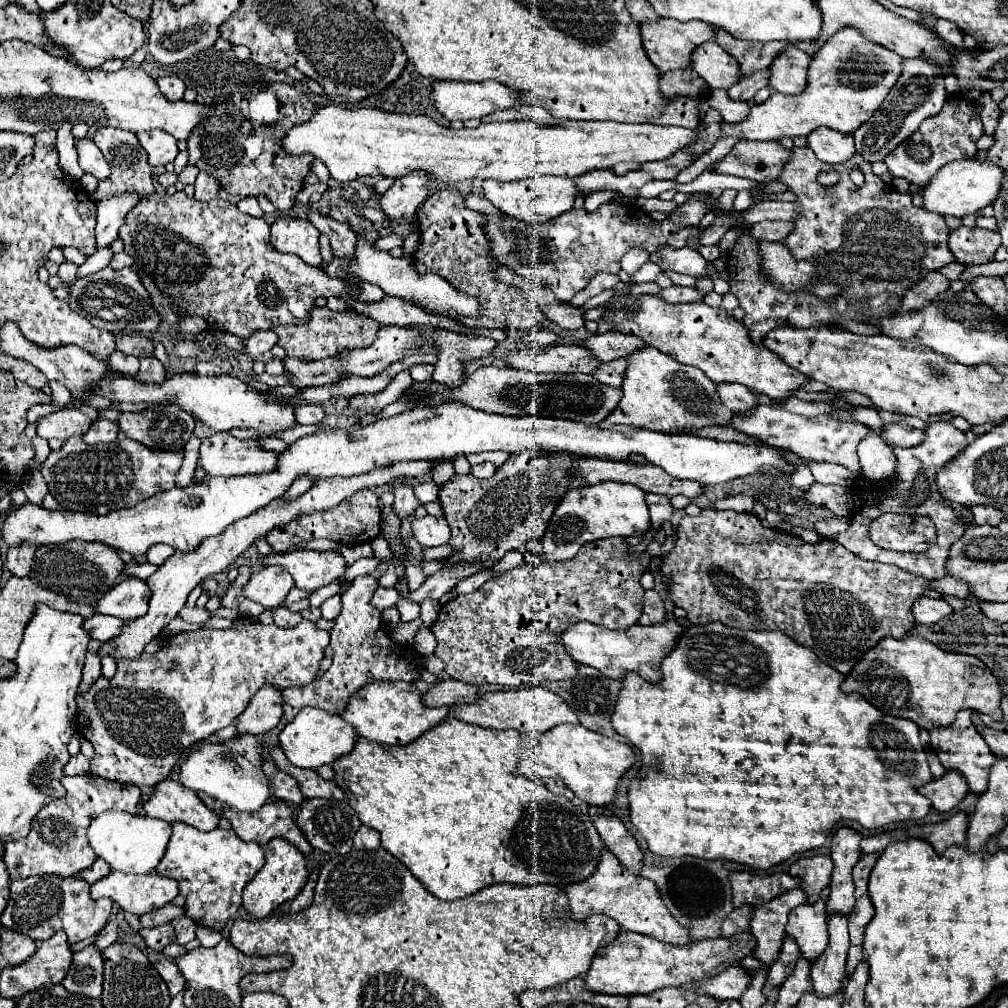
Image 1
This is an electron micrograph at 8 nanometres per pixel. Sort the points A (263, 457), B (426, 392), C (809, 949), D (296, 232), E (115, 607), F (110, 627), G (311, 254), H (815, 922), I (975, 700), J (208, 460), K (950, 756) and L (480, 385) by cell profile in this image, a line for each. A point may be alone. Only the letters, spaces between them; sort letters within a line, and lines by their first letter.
A J
B L
C H
D G
E
F
I
K

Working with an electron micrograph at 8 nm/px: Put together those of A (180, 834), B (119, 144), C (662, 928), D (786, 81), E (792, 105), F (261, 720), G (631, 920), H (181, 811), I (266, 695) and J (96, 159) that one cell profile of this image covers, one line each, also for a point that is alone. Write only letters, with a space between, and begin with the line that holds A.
A
B
C G
D
E
F I
H
J

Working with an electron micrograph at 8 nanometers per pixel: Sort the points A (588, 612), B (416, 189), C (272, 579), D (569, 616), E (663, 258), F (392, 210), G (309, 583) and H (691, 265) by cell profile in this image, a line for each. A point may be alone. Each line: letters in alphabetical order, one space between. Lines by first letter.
A D
B F
C
E H
G

